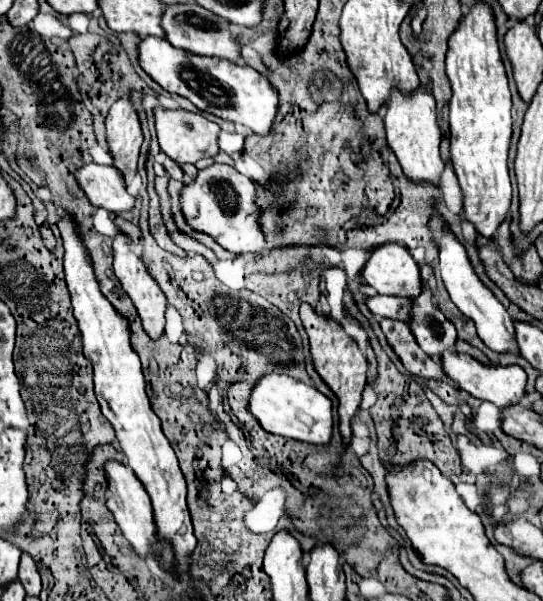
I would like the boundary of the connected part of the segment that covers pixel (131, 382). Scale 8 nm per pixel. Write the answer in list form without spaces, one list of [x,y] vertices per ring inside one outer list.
[[[63,213],[57,225],[65,245],[65,261],[63,261],[65,281],[71,293],[73,313],[75,313],[75,319],[79,321],[79,331],[83,335],[83,355],[93,365],[97,401],[101,405],[103,415],[111,421],[117,433],[117,441],[127,457],[127,465],[135,471],[135,475],[141,479],[145,491],[151,497],[157,533],[163,539],[169,539],[173,543],[177,573],[179,575],[187,573],[187,567],[189,567],[187,555],[197,545],[197,539],[191,527],[191,517],[185,503],[187,487],[185,487],[185,479],[179,469],[175,451],[171,449],[167,437],[161,431],[159,417],[151,409],[139,355],[135,355],[135,349],[131,347],[131,329],[129,329],[127,317],[119,315],[119,311],[115,311],[109,299],[105,299],[103,293],[99,291],[99,281],[95,279],[91,253],[83,243],[81,227],[75,221],[75,217],[69,213]]]

